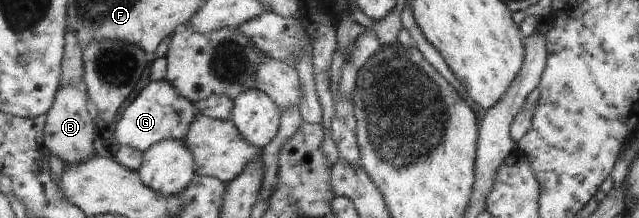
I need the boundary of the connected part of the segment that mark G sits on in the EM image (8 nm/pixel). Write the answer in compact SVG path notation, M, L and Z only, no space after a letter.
M151 81L124 110L122 118L112 132L112 137L121 147L136 148L144 154L160 142L184 140L198 113L195 104L180 95L170 82Z

